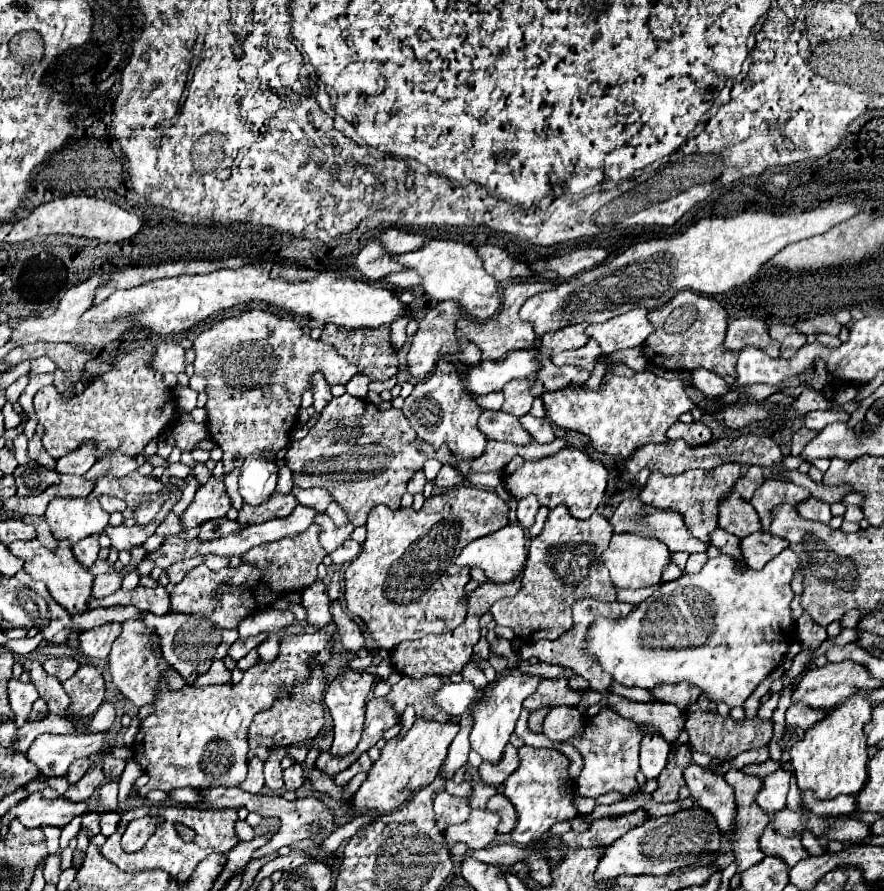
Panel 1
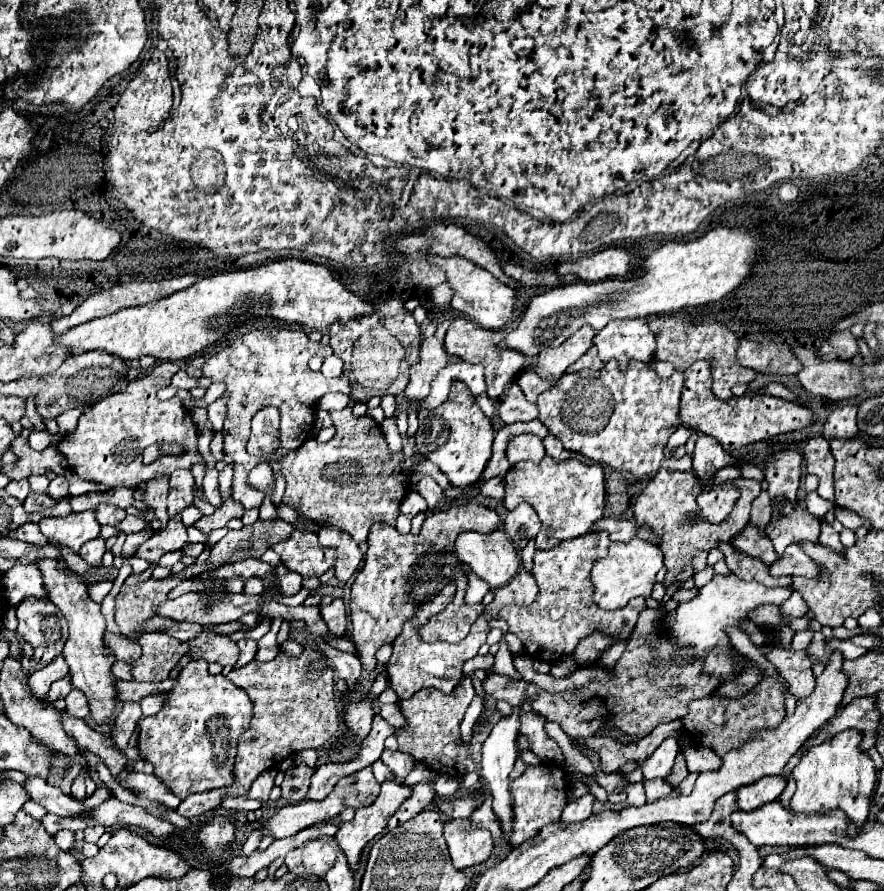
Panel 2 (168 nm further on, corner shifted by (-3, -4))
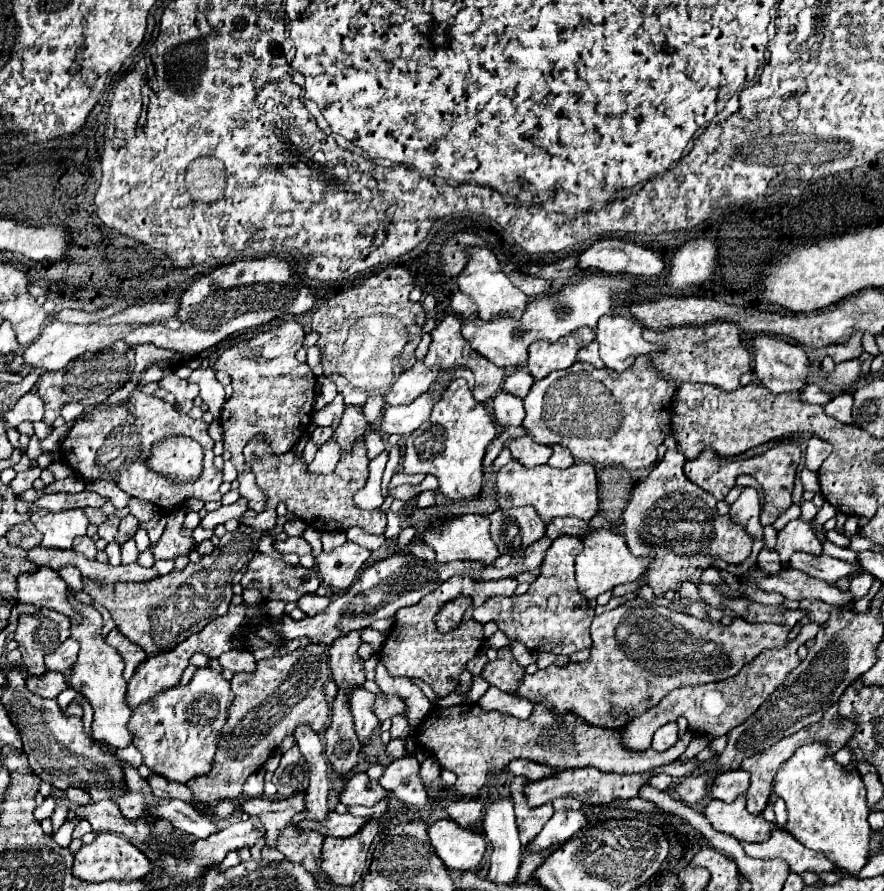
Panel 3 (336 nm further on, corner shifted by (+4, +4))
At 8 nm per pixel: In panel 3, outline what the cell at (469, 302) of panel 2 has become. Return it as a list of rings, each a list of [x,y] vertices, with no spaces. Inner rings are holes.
[[[476,246],[476,248],[468,248],[466,252],[466,268],[460,272],[458,276],[458,288],[470,296],[476,304],[476,310],[478,310],[478,316],[482,320],[494,320],[494,318],[520,318],[526,304],[528,304],[528,296],[524,292],[520,292],[510,280],[508,276],[500,270],[498,266],[498,260],[496,256],[492,254],[490,248],[482,248],[482,246]]]

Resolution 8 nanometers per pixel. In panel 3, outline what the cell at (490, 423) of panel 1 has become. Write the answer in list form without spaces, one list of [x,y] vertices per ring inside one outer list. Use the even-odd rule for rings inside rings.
[[[526,434],[522,438],[516,438],[510,444],[510,452],[512,452],[512,458],[516,458],[524,466],[532,468],[532,466],[538,466],[538,464],[546,464],[550,454],[552,454],[552,448],[534,442],[532,436]]]

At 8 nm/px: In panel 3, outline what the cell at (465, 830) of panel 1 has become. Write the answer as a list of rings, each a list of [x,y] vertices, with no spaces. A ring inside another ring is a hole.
[[[442,818],[428,828],[428,838],[442,858],[446,868],[470,872],[474,870],[486,850],[484,836],[474,828],[462,828],[450,818]]]

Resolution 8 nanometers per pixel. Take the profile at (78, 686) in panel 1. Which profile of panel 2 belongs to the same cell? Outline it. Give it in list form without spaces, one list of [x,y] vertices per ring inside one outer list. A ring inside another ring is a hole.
[[[73,690],[73,692],[65,698],[65,702],[67,702],[65,710],[71,712],[71,716],[75,716],[75,718],[85,718],[85,716],[89,714],[87,696],[85,696],[83,692],[79,692],[79,690]]]

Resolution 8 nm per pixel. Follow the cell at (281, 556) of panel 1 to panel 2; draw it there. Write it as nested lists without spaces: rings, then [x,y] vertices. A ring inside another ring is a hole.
[[[293,530],[291,538],[275,544],[273,550],[289,570],[299,572],[303,578],[321,576],[335,564],[335,550],[323,550],[315,532]]]

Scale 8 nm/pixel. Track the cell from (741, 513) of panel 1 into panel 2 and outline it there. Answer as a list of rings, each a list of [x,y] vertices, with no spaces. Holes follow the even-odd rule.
[[[747,524],[747,528],[733,540],[733,546],[739,548],[739,550],[743,550],[743,552],[747,552],[753,558],[759,558],[763,564],[771,566],[771,564],[775,564],[775,560],[779,556],[773,550],[771,540],[767,536],[759,536],[759,534],[761,534],[759,528]]]

